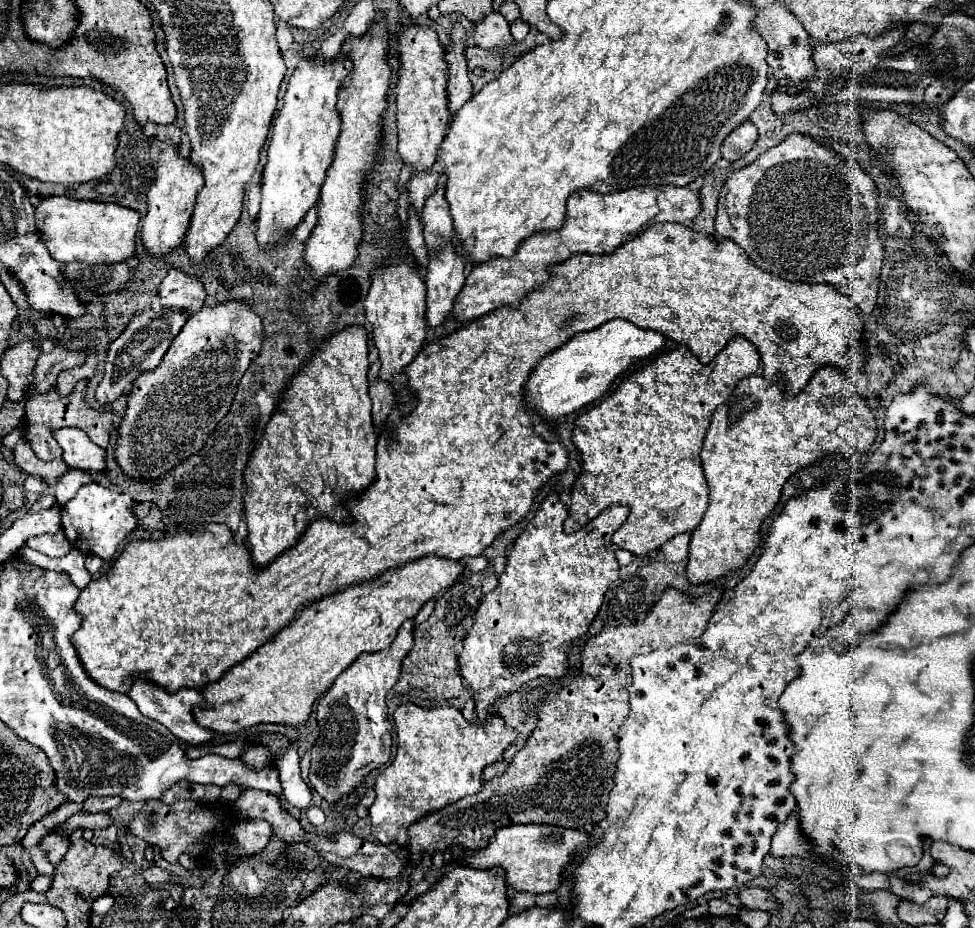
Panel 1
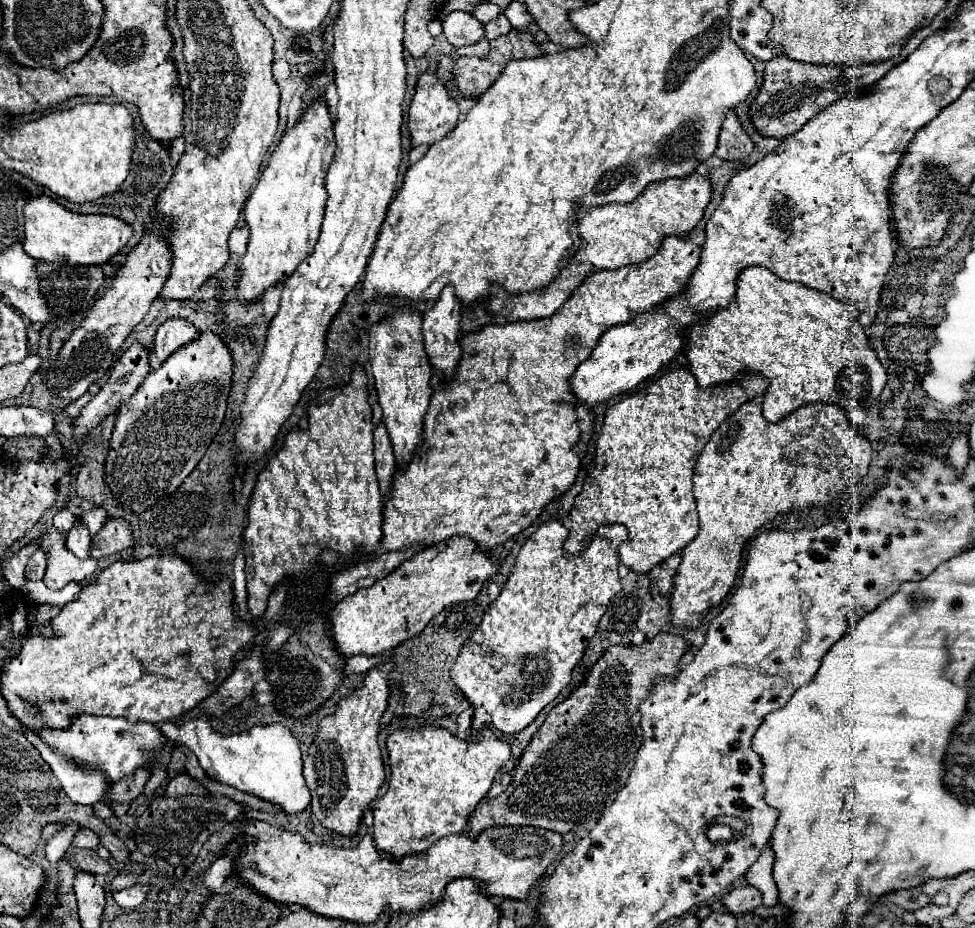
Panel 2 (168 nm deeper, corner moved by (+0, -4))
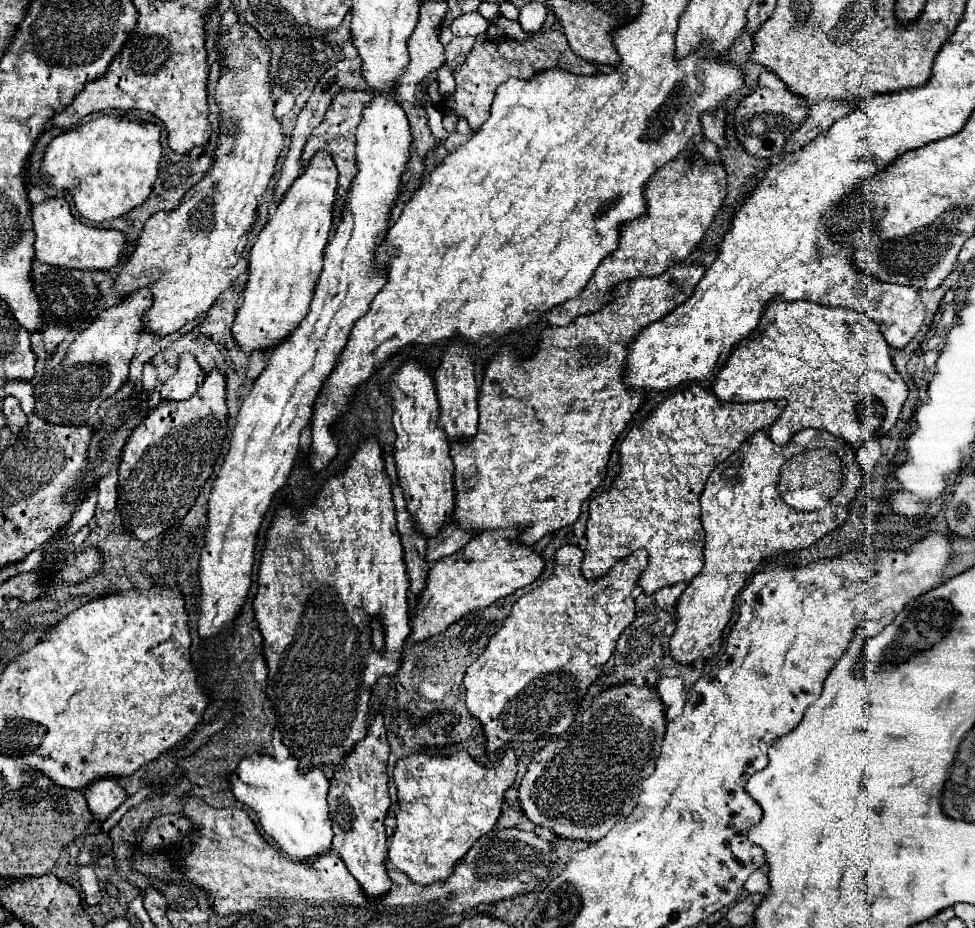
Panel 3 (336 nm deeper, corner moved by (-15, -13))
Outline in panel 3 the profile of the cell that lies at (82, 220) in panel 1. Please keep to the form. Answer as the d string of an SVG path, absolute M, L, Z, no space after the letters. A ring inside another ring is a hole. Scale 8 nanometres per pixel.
M51 198L43 204L33 206L31 210L33 230L35 230L35 258L43 264L61 266L61 268L77 268L77 270L111 270L121 252L127 246L127 236L119 230L99 230L79 222L67 202L61 198Z

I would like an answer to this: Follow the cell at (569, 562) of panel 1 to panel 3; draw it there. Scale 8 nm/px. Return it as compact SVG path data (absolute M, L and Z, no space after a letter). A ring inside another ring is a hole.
M565 544L565 546L561 546L561 548L555 552L555 568L553 568L553 574L551 574L547 580L543 580L539 588L533 588L529 594L523 594L523 596L513 604L511 614L505 618L501 630L491 636L491 640L489 640L485 652L483 652L483 654L467 668L467 672L465 672L465 678L463 678L463 686L465 686L465 690L467 690L467 692L465 692L465 696L467 696L465 702L467 702L469 712L483 724L483 730L485 730L485 734L487 734L487 746L489 746L489 748L501 748L501 746L503 746L505 742L509 742L509 740L537 740L537 738L545 738L545 736L555 736L555 734L565 732L565 730L571 726L573 716L575 716L575 712L577 712L577 708L579 708L581 698L585 696L589 684L597 678L597 668L603 666L603 664L611 658L619 634L635 620L635 600L633 600L633 596L631 596L631 590L633 590L633 586L637 584L639 574L643 572L643 568L646 568L647 560L647 551L639 549L633 552L631 556L627 556L627 558L623 558L623 560L617 560L617 562L613 564L613 568L611 568L603 578L585 580L585 576L583 576L581 570L579 570L579 566L581 566L581 548L579 548L579 546Z

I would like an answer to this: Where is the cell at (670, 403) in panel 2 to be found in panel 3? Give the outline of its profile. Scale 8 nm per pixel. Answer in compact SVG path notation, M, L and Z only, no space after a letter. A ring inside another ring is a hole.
M693 384L655 406L639 426L633 424L623 442L619 444L621 472L617 474L613 486L607 492L595 496L589 504L589 520L585 532L587 546L585 558L581 562L583 576L587 580L601 578L617 560L629 556L637 548L645 548L649 552L649 560L639 584L645 594L653 594L663 586L673 586L677 582L689 582L703 568L705 532L701 526L699 496L711 470L733 450L737 450L741 442L753 432L769 428L783 412L785 404L785 400L751 404L721 402L709 390Z

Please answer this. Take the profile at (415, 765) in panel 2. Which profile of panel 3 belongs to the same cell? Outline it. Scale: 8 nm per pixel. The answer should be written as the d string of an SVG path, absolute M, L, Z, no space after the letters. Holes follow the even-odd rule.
M457 750L451 756L405 756L397 762L393 778L397 784L397 798L399 798L399 812L397 812L397 828L389 840L387 858L391 864L405 872L415 884L431 884L445 880L451 876L453 866L461 860L461 856L489 830L493 830L501 806L505 790L515 782L517 776L517 756L515 750L505 750L503 758L497 768L485 768L477 760L469 756L469 752Z

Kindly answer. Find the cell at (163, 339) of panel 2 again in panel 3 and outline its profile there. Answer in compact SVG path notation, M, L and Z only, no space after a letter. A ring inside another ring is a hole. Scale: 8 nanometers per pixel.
M183 352L179 354L177 370L167 378L167 382L161 386L161 398L163 400L187 400L195 394L199 378L203 380L205 372L201 370L201 364L197 362L195 354Z

